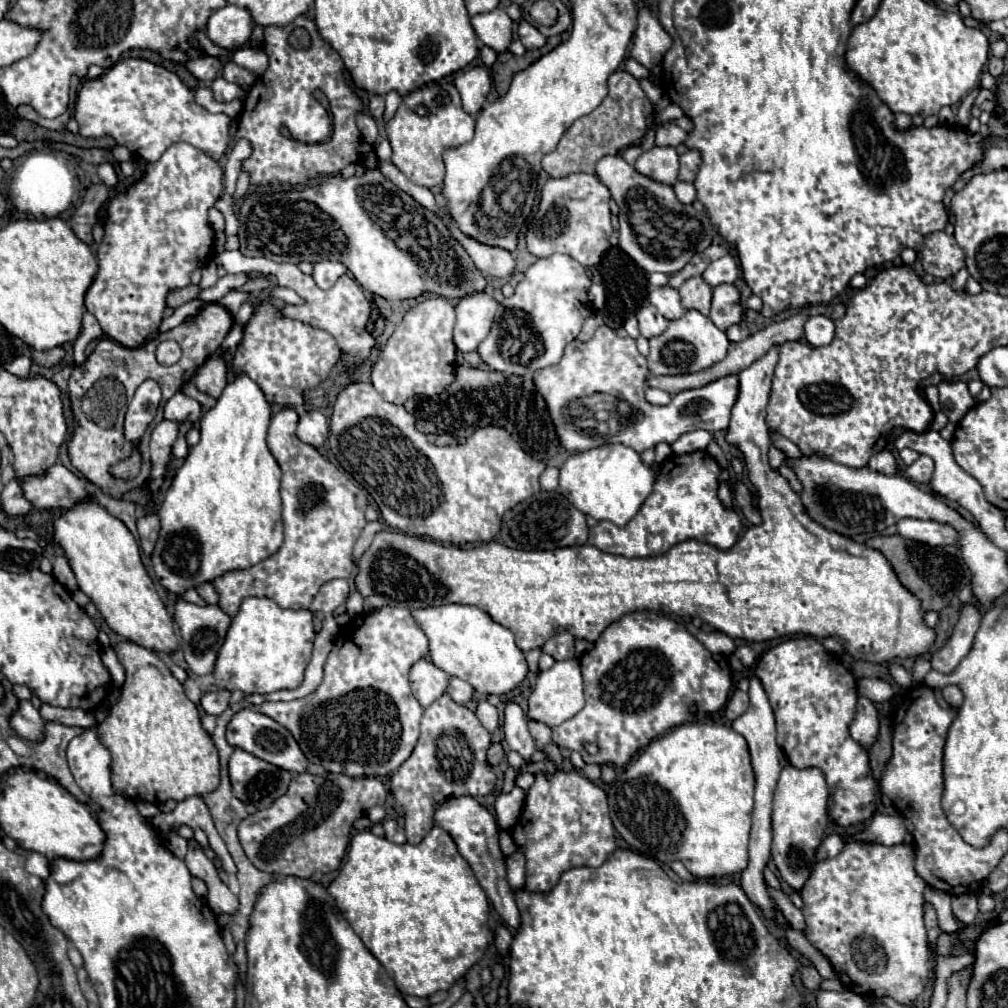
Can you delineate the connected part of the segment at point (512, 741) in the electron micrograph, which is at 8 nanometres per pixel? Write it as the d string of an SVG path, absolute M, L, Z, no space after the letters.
M508 702L504 708L504 734L508 746L516 750L520 756L530 758L532 752L536 750L534 740L528 732L528 718L520 708L520 704L516 702Z

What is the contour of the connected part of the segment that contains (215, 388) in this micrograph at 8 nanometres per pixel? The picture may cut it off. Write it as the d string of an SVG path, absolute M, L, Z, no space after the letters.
M210 358L204 366L200 366L198 374L194 376L194 386L200 392L206 392L212 398L218 398L222 394L222 388L226 388L226 362L224 358Z

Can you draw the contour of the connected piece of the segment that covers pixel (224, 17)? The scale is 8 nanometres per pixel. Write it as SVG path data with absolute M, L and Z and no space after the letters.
M228 4L212 12L206 24L206 34L218 46L236 50L250 40L252 28L254 28L254 20L250 16L250 10L240 8L236 4Z

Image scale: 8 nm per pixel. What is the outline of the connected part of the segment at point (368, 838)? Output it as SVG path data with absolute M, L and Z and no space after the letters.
M434 826L420 844L394 844L386 838L374 836L370 830L356 832L348 844L338 876L328 886L328 894L404 994L428 998L438 990L448 990L484 956L488 948L488 898L470 864L460 856L452 836L440 826Z

